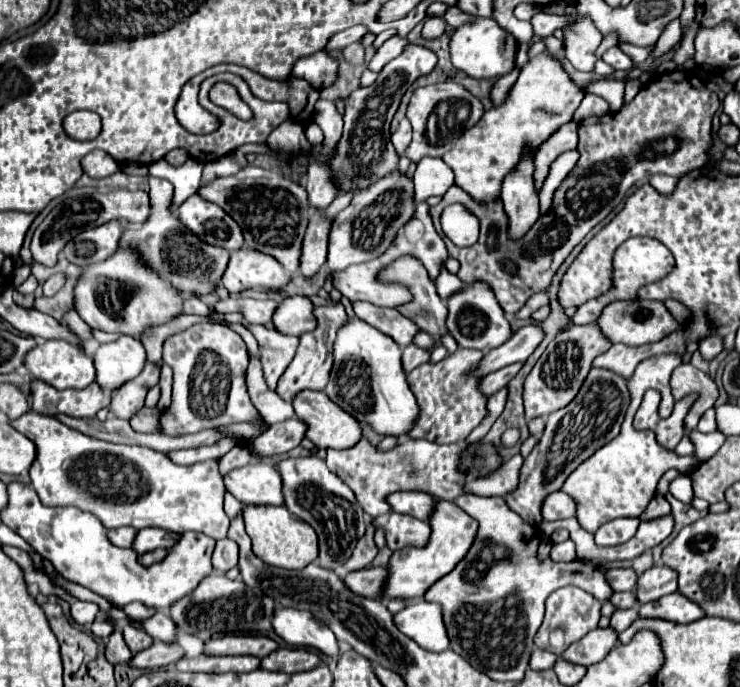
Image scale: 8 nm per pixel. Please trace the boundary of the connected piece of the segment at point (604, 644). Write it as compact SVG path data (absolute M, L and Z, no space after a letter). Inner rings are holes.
M607 627L607 629L593 629L589 631L589 635L585 635L581 641L573 643L573 647L569 647L569 651L565 651L565 659L569 659L571 663L577 665L593 665L599 663L615 645L619 643L617 633Z

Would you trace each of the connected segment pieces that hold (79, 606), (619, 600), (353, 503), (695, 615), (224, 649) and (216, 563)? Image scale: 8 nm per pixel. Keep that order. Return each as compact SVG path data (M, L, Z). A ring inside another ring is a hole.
M73 601L71 603L71 615L79 625L91 625L97 617L99 607L95 603L87 603L87 601Z
M615 593L609 601L613 605L617 605L617 609L631 609L631 607L637 607L639 605L635 593Z
M317 455L283 459L277 463L277 471L283 479L285 507L299 519L307 521L319 535L319 565L343 575L343 565L351 557L355 543L361 539L361 535L365 535L367 527L365 513L353 491L337 475L333 475L325 461Z
M675 591L671 595L661 597L659 601L641 605L639 615L641 617L659 617L659 619L675 621L675 623L693 623L693 621L705 617L705 611L697 603L693 603L691 599L687 599L685 595Z
M223 635L213 637L205 645L207 655L255 655L259 659L277 649L277 641L263 635Z
M221 539L217 541L217 547L213 551L213 569L219 573L227 573L229 569L237 567L237 553L239 547L231 539Z

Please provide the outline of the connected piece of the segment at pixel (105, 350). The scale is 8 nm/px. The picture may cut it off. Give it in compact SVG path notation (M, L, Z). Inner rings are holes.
M121 337L113 343L99 345L93 361L97 369L97 383L107 395L111 395L117 387L121 387L121 383L135 379L143 371L145 349L139 339Z

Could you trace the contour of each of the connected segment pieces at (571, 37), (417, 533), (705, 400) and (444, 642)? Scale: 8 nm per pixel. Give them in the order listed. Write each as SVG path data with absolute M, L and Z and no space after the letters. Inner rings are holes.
M579 17L579 21L565 31L565 57L573 63L575 69L591 73L595 69L597 57L595 49L599 47L603 35L593 27L587 17Z
M391 513L383 531L387 547L391 551L399 551L405 547L425 547L431 535L431 527L427 521L413 519L411 515L401 513Z
M681 363L673 375L671 375L671 389L673 389L673 397L681 399L687 393L701 393L699 401L695 401L695 405L691 407L691 411L685 417L685 429L691 431L697 427L697 423L705 411L712 408L719 396L717 386L713 379L705 373L701 373L697 367L693 367L691 363Z
M425 599L413 601L395 615L395 623L401 633L411 637L423 649L429 649L433 653L449 649L443 611L437 603L429 603Z

